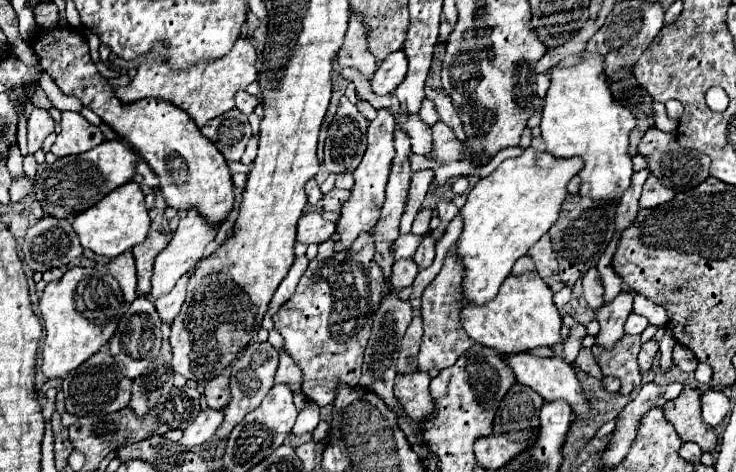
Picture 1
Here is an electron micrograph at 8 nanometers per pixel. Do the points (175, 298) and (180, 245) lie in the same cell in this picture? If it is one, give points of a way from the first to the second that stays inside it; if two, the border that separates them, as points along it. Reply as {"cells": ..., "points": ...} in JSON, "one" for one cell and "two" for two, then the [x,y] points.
{"cells":"two","points":[[154,302],[156,299],[170,293],[178,279],[193,270]]}

